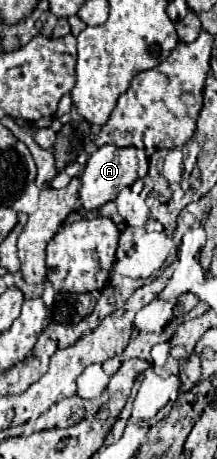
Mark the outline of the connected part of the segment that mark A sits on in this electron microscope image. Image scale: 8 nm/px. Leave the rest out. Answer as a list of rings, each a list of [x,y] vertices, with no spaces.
[[[104,145],[98,151],[94,151],[86,163],[86,169],[80,177],[82,187],[80,187],[80,201],[86,211],[90,209],[100,209],[108,201],[114,201],[116,195],[124,189],[130,187],[136,179],[146,177],[148,173],[148,157],[142,149],[136,147],[114,147],[114,145]]]

